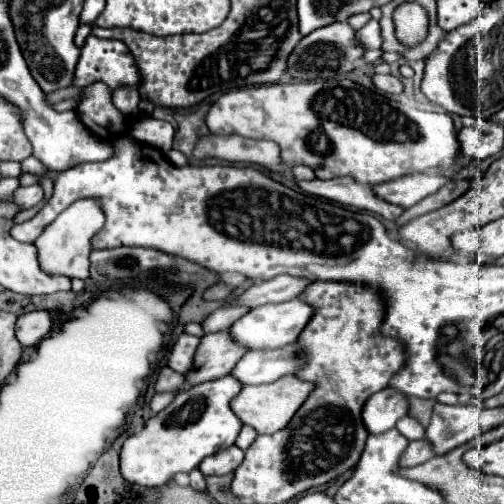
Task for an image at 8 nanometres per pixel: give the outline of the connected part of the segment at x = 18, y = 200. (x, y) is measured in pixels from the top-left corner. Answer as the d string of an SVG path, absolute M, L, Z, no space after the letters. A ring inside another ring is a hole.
M38 184L26 186L26 188L18 188L14 192L14 204L18 206L20 212L34 208L42 198L44 198L44 194L42 194L42 188Z

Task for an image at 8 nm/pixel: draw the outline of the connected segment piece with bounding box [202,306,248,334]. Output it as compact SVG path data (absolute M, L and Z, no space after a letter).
M222 306L218 310L214 310L204 322L202 322L202 330L206 332L222 332L228 330L242 314L246 314L246 308L236 308L236 306Z

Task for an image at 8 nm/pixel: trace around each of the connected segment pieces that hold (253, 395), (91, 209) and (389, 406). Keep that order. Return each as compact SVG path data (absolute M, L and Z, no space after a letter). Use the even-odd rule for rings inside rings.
M282 376L276 382L270 384L260 384L260 386L242 386L240 394L230 402L232 412L248 426L252 426L258 434L272 434L276 430L282 430L294 412L302 406L306 396L310 394L314 386L310 382L302 382L294 376Z
M76 200L72 206L68 206L48 228L38 236L34 242L38 250L38 264L44 272L52 276L68 276L68 278L80 278L86 280L90 262L90 238L104 226L104 214L100 210L100 204L96 200Z
M394 388L376 392L362 408L362 420L368 434L382 434L390 430L408 412L408 400Z

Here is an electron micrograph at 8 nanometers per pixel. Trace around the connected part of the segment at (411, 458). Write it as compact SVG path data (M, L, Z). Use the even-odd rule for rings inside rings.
M414 440L410 442L410 446L406 448L400 464L404 468L410 468L410 466L418 466L418 464L424 464L426 460L434 458L434 452L432 452L432 446L428 446L428 440Z

